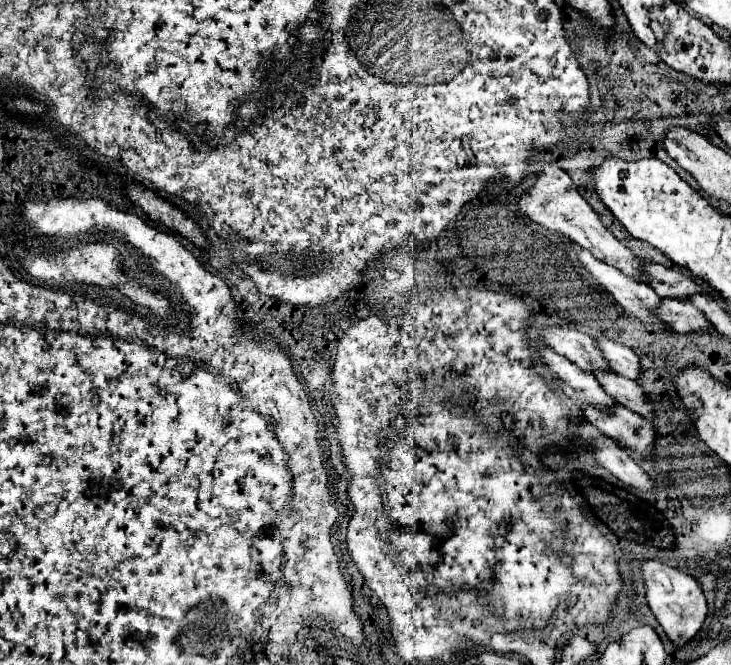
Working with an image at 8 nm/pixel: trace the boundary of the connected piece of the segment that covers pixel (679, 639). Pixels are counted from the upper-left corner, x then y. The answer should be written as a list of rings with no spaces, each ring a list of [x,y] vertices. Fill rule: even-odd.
[[[659,560],[643,562],[643,578],[647,584],[647,602],[657,622],[663,626],[667,638],[675,646],[685,646],[703,626],[707,618],[707,600],[699,584],[685,572],[671,568]]]

